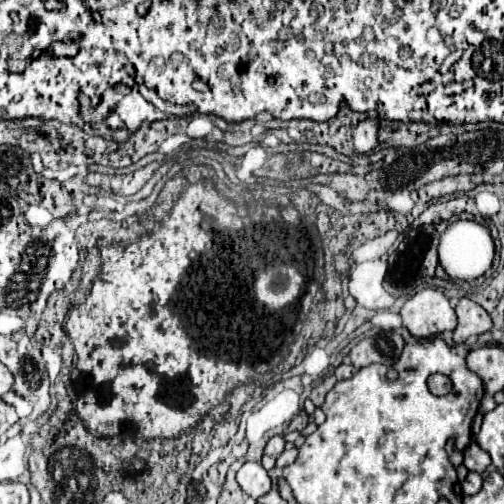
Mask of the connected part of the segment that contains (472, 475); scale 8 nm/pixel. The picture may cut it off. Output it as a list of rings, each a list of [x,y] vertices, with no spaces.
[[[468,472],[466,480],[462,482],[462,494],[472,496],[482,488],[482,476],[478,472]]]

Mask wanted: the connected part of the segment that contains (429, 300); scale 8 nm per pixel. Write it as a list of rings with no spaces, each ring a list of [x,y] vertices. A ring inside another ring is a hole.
[[[434,288],[414,294],[400,310],[404,326],[416,338],[434,338],[456,328],[456,312],[448,298]]]

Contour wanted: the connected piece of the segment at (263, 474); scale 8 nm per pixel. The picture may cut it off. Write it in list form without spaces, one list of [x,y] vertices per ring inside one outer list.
[[[246,462],[238,470],[238,484],[248,496],[256,500],[270,490],[270,476],[260,462]]]

